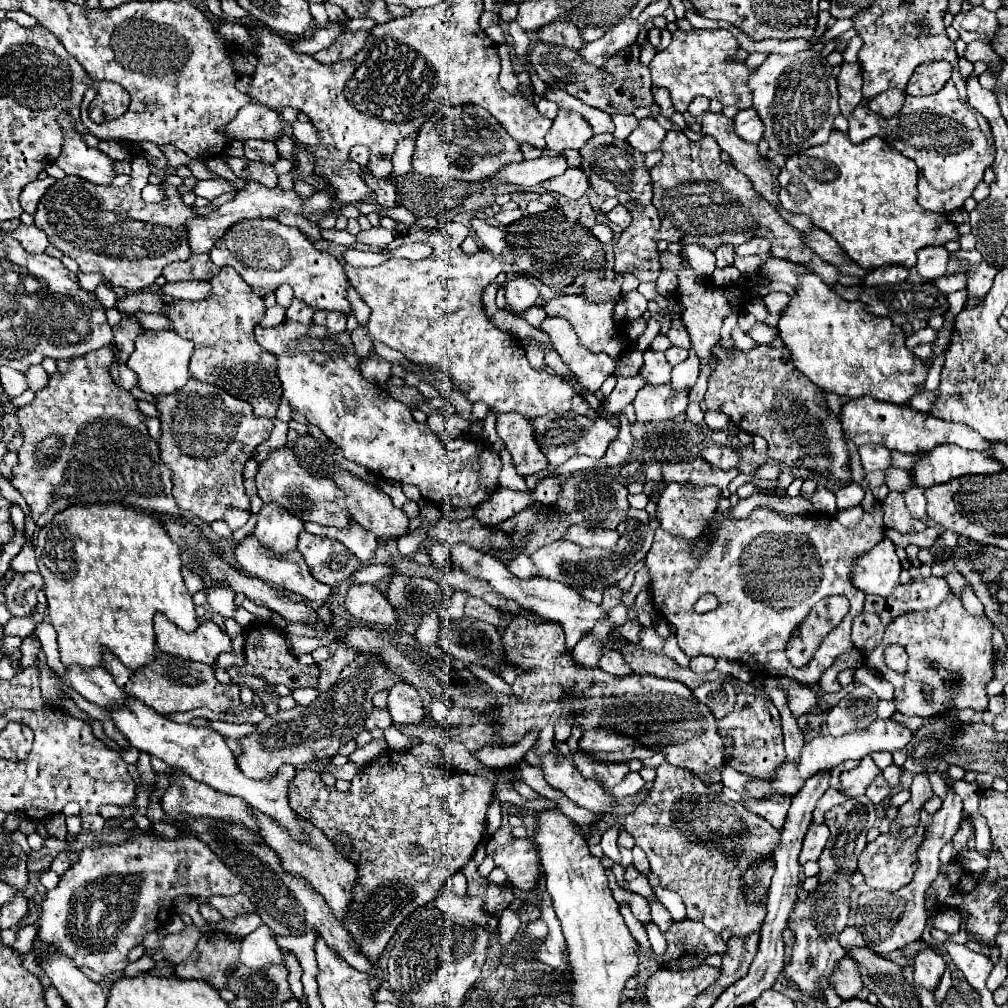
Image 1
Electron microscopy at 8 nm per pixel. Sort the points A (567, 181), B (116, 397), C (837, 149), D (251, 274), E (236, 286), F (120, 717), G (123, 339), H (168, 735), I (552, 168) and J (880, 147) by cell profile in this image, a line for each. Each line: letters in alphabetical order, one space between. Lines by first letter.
A
B
C J
D
E
F H
G
I

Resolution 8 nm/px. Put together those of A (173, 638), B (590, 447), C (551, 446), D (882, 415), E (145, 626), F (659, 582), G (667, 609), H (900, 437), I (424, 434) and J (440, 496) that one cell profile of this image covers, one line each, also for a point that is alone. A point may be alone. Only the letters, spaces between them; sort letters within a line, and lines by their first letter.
A
B C
D H
E
F G
I J

